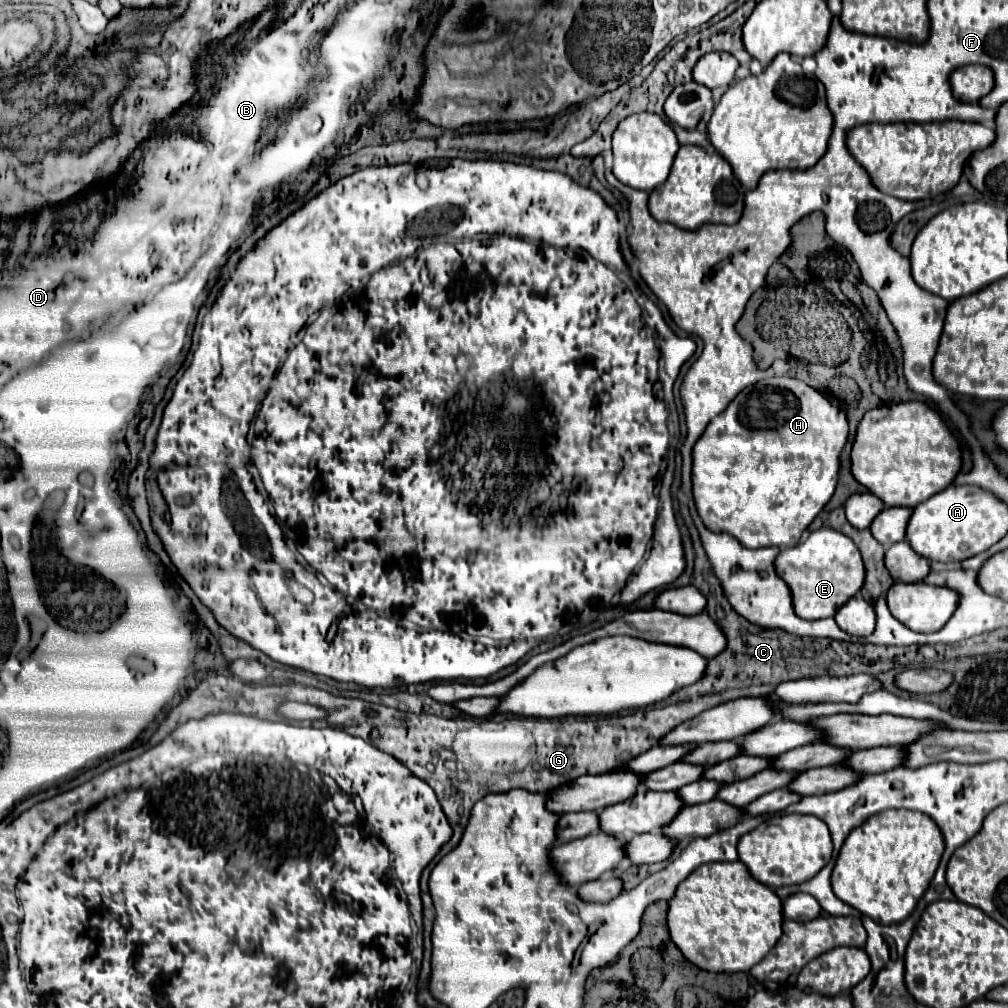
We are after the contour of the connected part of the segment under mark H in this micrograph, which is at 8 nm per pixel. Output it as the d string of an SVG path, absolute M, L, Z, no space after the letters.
M774 376L762 382L756 382L748 388L744 388L726 408L726 412L718 414L702 434L702 438L694 446L694 466L692 466L692 484L694 484L694 500L700 518L704 520L706 528L712 532L726 532L732 534L744 548L766 548L766 546L796 546L800 542L802 532L812 524L812 520L820 514L820 510L826 506L826 502L832 498L838 482L838 470L840 470L840 454L848 440L848 418L842 410L838 410L834 404L830 404L820 392L810 388L808 384L790 378L790 376Z

